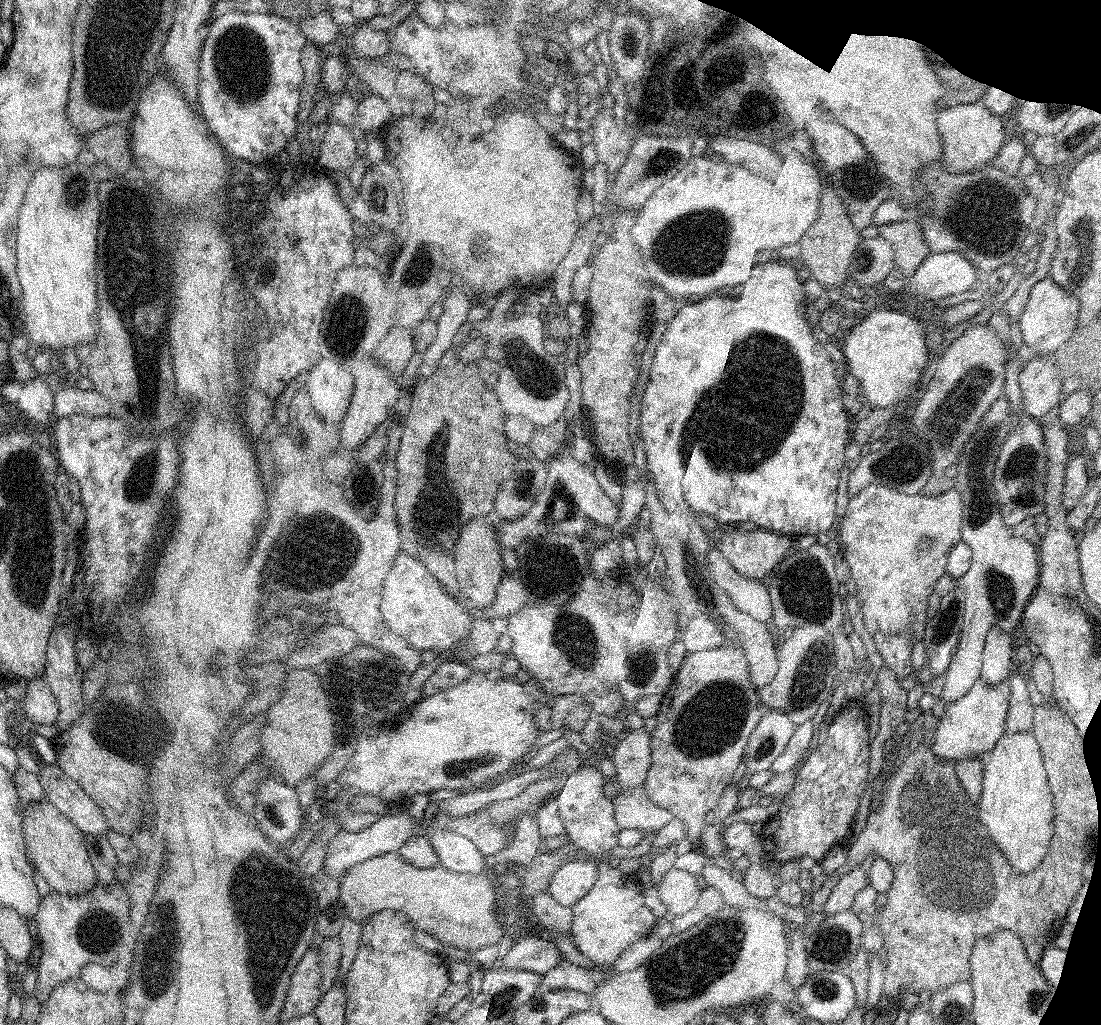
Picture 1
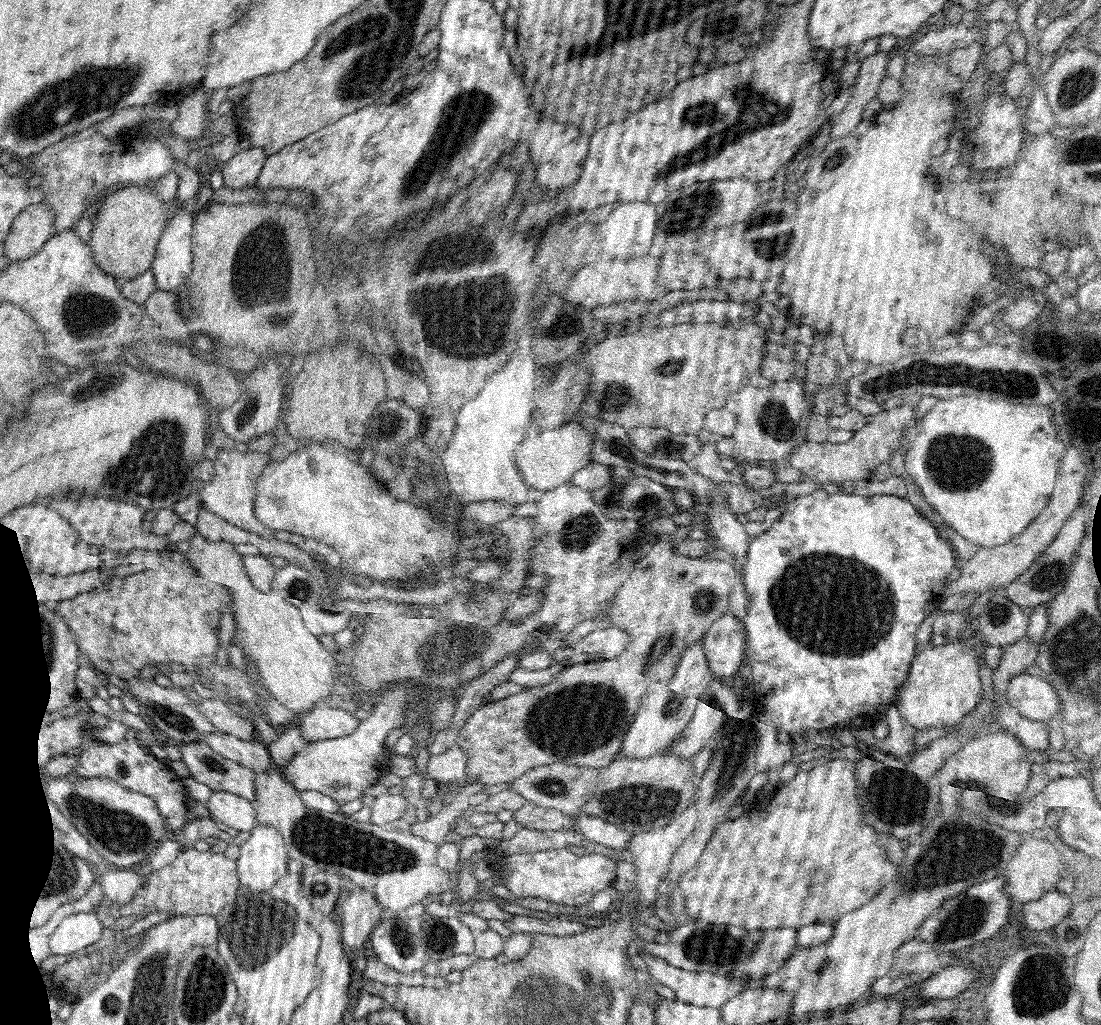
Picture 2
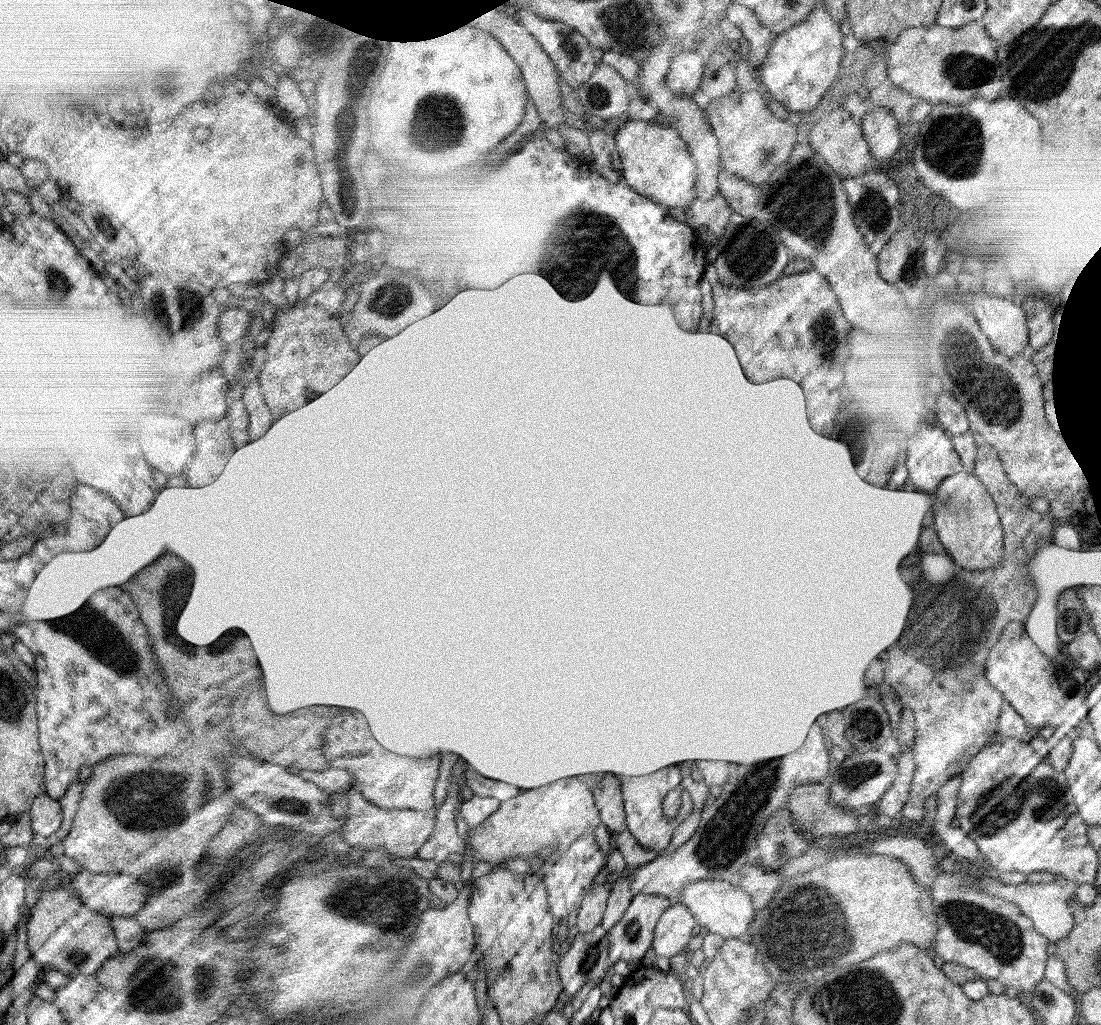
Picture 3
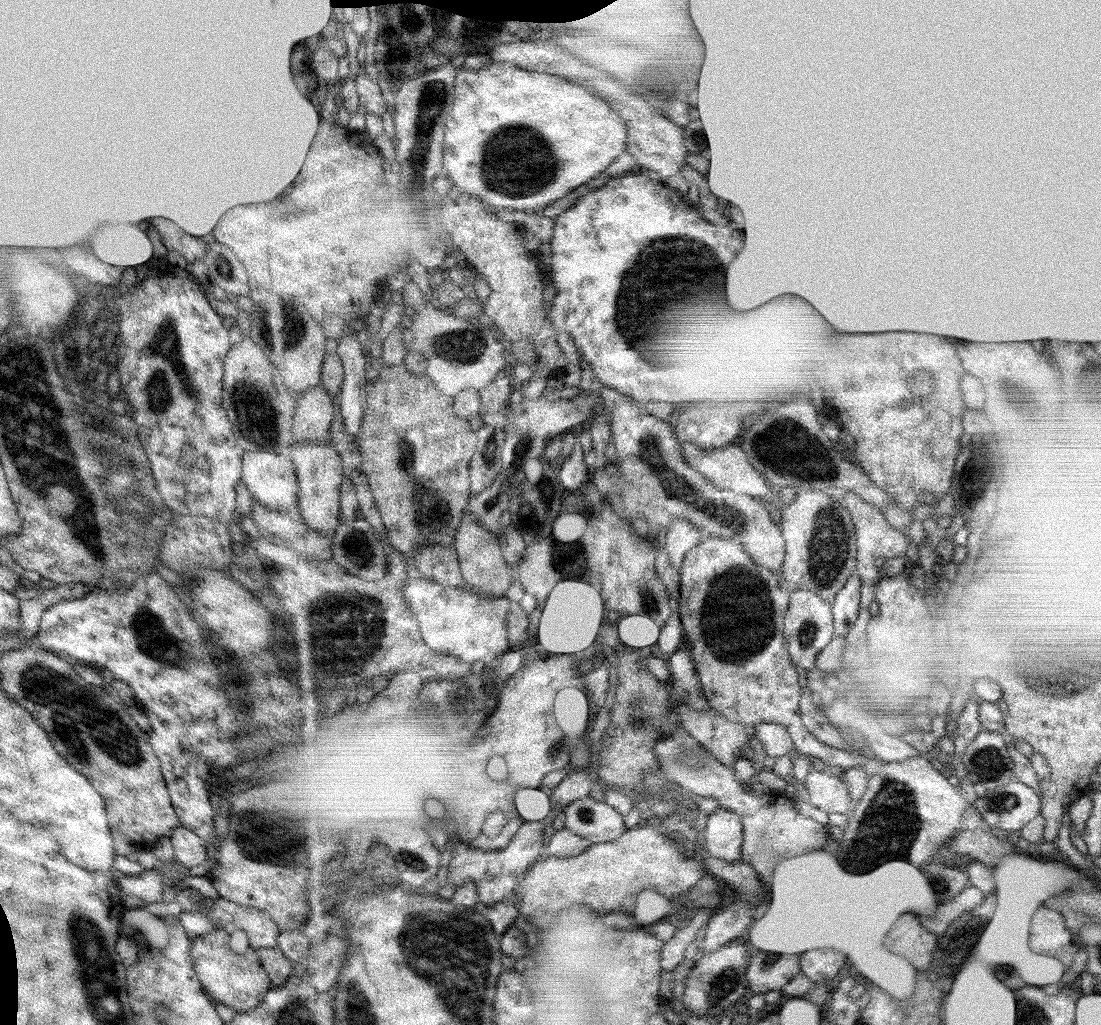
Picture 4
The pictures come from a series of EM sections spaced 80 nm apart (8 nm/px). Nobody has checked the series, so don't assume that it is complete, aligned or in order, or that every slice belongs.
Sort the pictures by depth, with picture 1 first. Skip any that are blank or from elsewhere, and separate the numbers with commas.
1, 4, 2, 3

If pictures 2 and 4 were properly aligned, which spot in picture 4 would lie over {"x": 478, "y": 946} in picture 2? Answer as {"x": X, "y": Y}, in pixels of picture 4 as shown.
{"x": 989, "y": 725}

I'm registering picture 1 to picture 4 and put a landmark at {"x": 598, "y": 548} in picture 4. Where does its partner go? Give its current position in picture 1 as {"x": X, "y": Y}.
{"x": 602, "y": 645}

